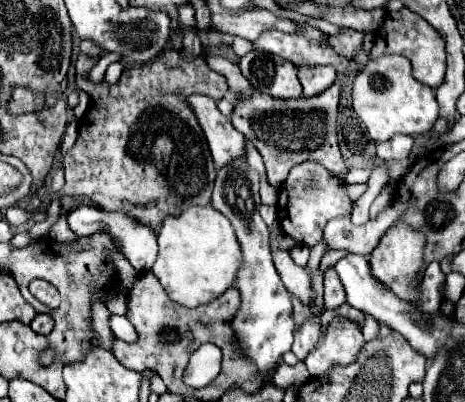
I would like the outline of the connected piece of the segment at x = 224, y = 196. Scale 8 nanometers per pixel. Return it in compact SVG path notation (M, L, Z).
M245 157L231 161L231 165L225 165L223 169L217 169L211 205L231 221L243 249L243 265L235 281L235 287L241 291L241 307L231 321L231 327L235 331L237 343L241 345L241 351L253 363L257 363L259 373L267 379L269 371L275 367L281 355L291 349L295 323L291 295L283 287L271 259L269 227L259 215L259 175L247 165Z

